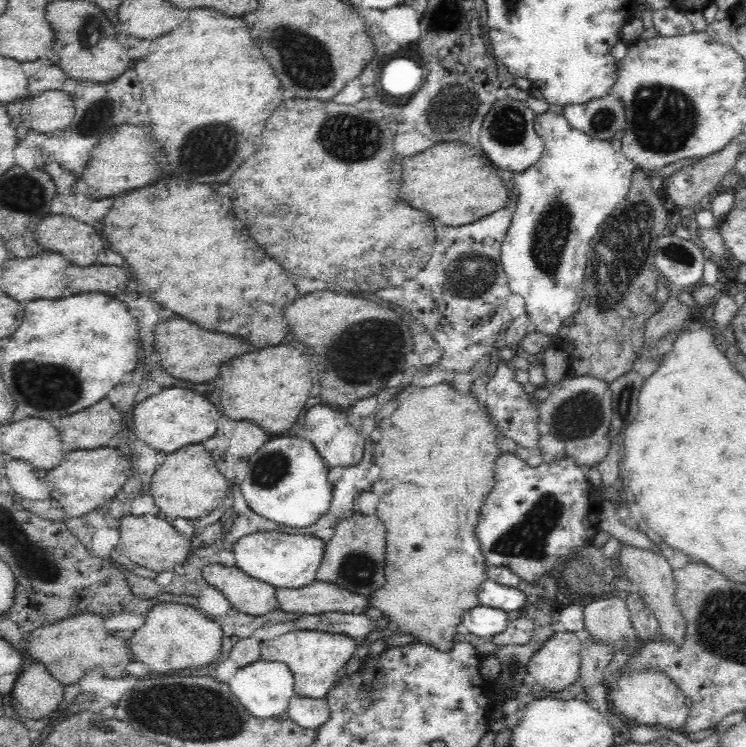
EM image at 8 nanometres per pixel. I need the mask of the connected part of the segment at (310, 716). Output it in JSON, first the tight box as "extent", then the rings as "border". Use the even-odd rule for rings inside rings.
{"extent":[286,695,329,729],"border":[[[294,695],[286,710],[294,723],[305,729],[316,729],[328,720],[329,708],[324,699],[311,699]]]}

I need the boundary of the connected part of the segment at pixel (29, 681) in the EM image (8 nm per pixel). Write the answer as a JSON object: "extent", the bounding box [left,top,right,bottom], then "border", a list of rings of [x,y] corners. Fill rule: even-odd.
{"extent":[9,662,64,720],"border":[[[34,662],[17,676],[9,702],[22,717],[40,720],[58,709],[63,694],[64,686],[42,663]]]}

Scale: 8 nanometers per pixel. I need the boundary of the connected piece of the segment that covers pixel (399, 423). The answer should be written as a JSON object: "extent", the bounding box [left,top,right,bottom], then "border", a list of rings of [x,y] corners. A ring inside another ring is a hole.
{"extent":[370,383,502,650],"border":[[[441,383],[418,388],[410,384],[392,396],[392,400],[397,402],[394,412],[377,422],[382,438],[376,442],[373,453],[380,466],[380,478],[371,488],[379,499],[376,513],[386,529],[386,584],[374,592],[370,604],[396,622],[402,635],[413,634],[420,643],[450,650],[459,638],[456,626],[466,610],[479,605],[478,588],[488,579],[476,529],[486,496],[495,485],[495,460],[502,454],[496,439],[502,434],[490,417],[484,397],[469,392],[468,386],[453,388]],[[452,412],[464,418],[426,420],[426,416],[452,416]]]}

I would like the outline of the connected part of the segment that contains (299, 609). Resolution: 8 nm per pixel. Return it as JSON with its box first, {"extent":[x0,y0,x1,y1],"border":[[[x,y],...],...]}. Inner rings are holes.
{"extent":[275,581,366,615],"border":[[[314,581],[299,589],[275,588],[278,608],[286,613],[317,615],[327,612],[362,614],[366,597],[355,595],[337,584]]]}

